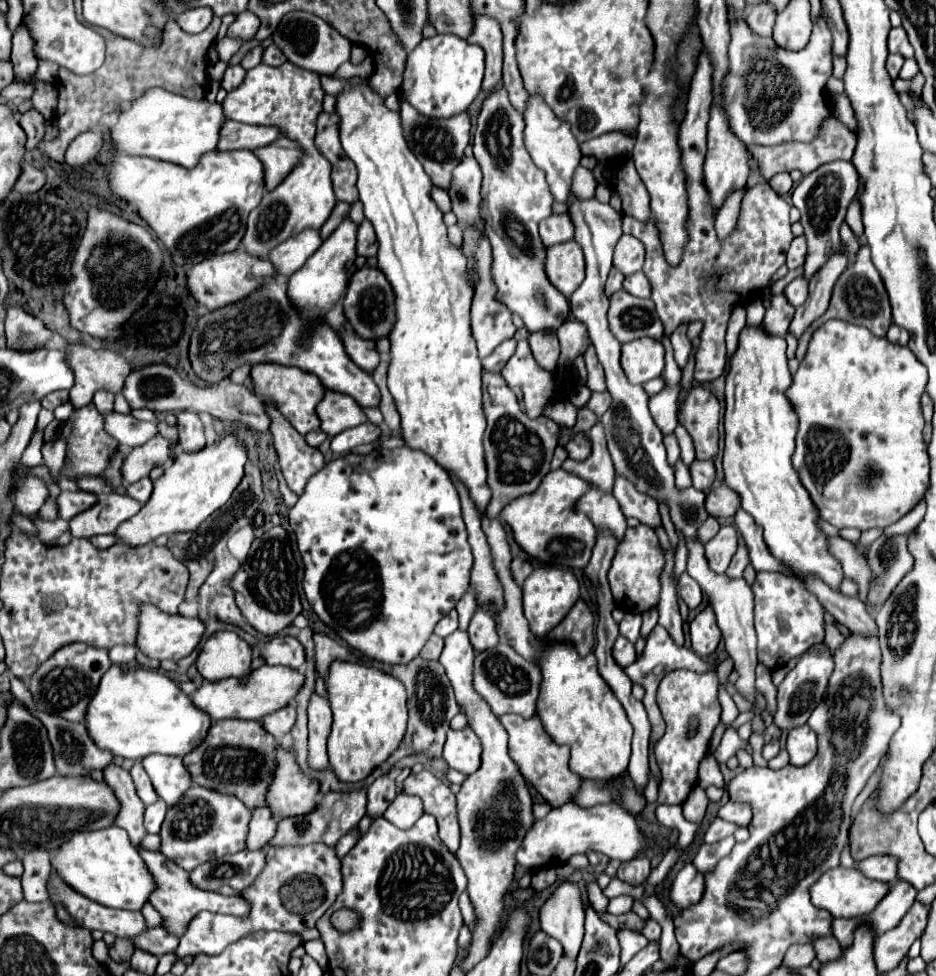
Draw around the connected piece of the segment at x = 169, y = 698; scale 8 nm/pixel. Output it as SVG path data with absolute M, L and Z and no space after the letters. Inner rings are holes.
M113 664L87 708L87 730L99 748L123 758L145 758L149 754L187 756L209 734L213 720L201 712L191 696L187 696L179 682L165 672L143 666L117 666Z

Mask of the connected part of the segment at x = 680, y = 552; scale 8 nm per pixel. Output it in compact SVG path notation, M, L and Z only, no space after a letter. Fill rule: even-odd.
M677 532L679 536L679 544L677 544L677 556L675 556L675 580L681 572L685 572L685 564L687 564L687 550L685 550L685 536L681 536L681 532Z

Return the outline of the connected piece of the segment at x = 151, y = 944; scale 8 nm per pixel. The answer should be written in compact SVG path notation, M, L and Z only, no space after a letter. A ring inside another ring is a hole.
M165 928L147 930L141 938L135 940L137 948L141 948L141 950L145 950L149 954L155 954L155 956L163 956L167 952L175 952L177 944L179 944L179 936L171 934Z

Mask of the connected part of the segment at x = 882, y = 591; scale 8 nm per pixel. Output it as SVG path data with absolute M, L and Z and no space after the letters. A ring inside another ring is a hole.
M913 532L909 534L901 534L901 536L879 536L865 552L869 570L873 572L873 584L877 584L877 588L873 588L873 592L869 592L869 604L875 606L875 612L879 612L881 604L891 596L893 588L903 580L905 572L909 572L909 568L913 568L913 556L907 550L907 540Z

